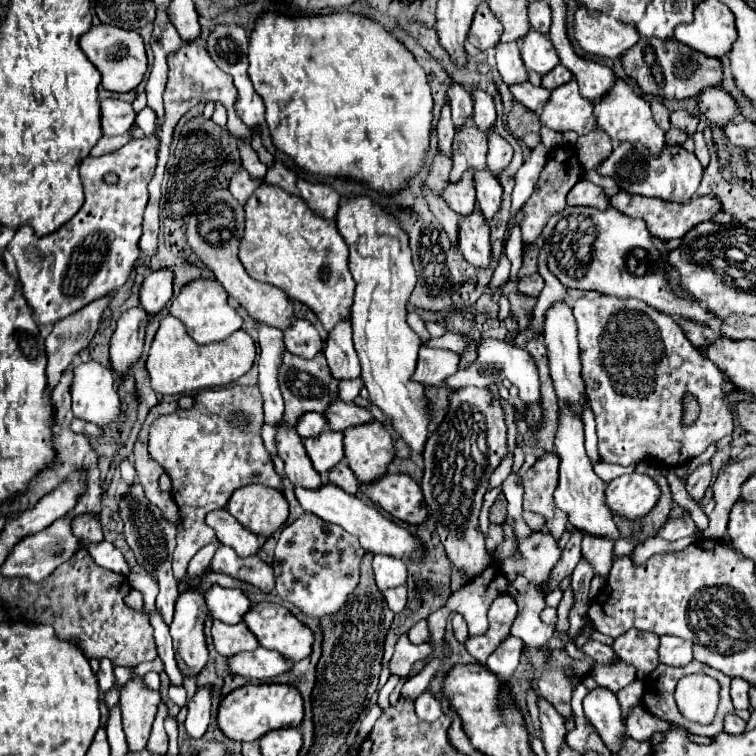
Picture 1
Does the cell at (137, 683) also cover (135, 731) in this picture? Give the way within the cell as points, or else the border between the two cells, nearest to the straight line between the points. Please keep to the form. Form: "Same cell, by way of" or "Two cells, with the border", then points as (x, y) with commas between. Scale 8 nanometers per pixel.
Same cell, by way of (136, 707)

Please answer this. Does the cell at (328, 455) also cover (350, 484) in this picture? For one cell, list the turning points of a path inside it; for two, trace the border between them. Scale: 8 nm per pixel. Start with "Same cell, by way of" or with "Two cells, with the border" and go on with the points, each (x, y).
Two cells, with the border (327, 480), (327, 475), (330, 473), (330, 470), (332, 470), (332, 468), (334, 468), (334, 466), (336, 466), (337, 463), (340, 463), (345, 457)

